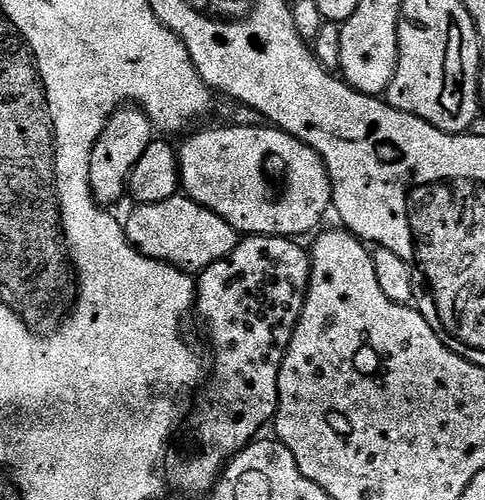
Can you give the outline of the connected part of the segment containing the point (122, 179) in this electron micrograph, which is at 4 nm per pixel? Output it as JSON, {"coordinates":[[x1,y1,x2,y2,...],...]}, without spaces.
{"coordinates":[[127,105,111,115,102,128,90,158,90,188,97,203,111,205,121,195,127,194,130,174,132,169,136,169,136,161,144,157,144,149,148,149,155,139,156,128,141,109]]}

